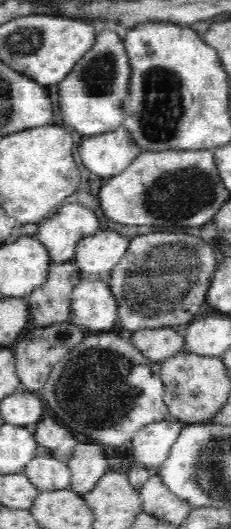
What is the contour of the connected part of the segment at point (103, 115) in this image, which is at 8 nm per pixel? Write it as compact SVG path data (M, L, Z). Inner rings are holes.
M113 30L96 35L92 49L76 63L58 84L62 117L83 137L107 134L123 125L130 95L131 62L123 40Z

